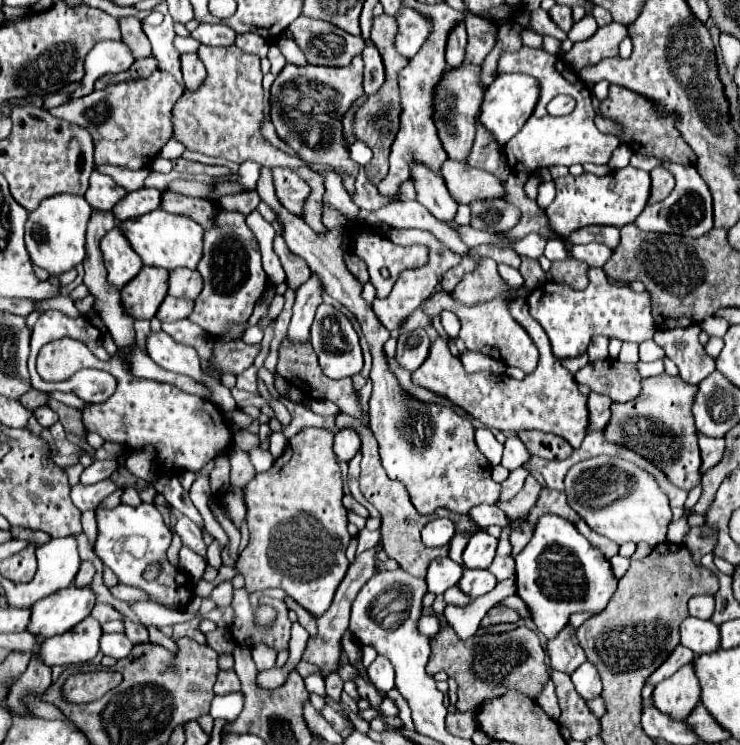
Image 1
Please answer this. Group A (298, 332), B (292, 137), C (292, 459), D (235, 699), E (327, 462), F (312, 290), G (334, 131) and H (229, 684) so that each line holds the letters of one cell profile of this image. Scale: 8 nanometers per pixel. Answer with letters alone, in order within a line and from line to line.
A F
B G
C E
D
H

